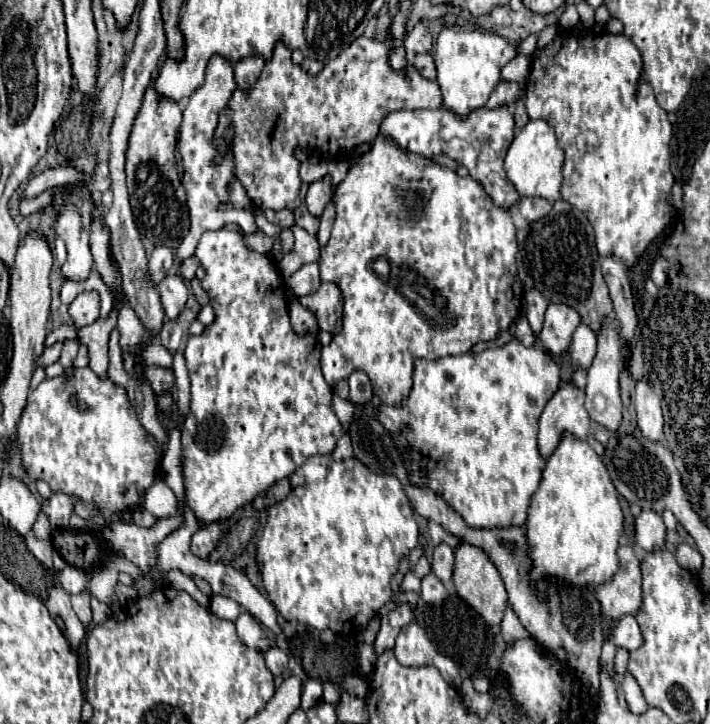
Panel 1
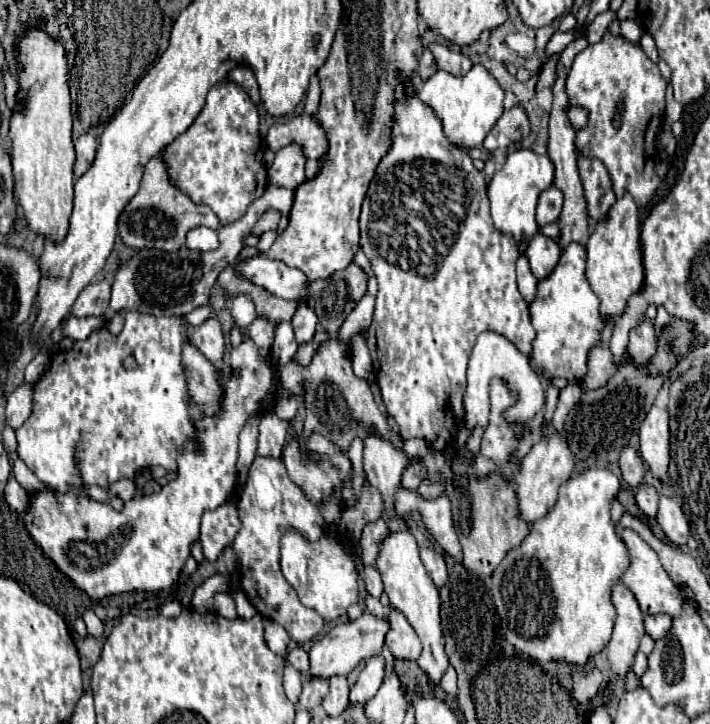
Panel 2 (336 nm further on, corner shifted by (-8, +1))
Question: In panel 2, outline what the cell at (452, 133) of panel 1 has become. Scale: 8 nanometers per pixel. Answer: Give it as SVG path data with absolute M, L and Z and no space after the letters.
M513 106L511 110L503 112L503 116L497 120L497 124L487 134L485 148L487 150L497 150L501 146L509 146L509 144L517 143L521 136L519 128L523 128L521 138L529 136L531 124L529 124L529 118L527 118L523 106Z

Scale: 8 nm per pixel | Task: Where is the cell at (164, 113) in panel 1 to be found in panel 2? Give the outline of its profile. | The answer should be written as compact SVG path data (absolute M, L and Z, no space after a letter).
M161 158L149 160L145 166L139 192L131 198L131 202L125 206L123 214L119 216L119 236L123 244L131 248L157 248L157 250L177 252L185 244L187 232L197 226L219 230L221 222L217 214L211 212L209 206L191 202L191 198L187 198L181 190L177 190L171 184L167 176L167 166Z

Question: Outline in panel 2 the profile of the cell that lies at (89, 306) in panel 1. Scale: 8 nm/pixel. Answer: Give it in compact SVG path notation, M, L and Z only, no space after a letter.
M107 280L91 282L77 296L71 308L71 314L73 316L103 316L109 312L109 298L111 298L111 286Z

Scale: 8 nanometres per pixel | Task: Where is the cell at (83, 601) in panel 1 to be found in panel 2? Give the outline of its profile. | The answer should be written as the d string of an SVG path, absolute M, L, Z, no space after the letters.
M85 610L83 620L85 620L85 626L87 626L89 636L93 636L93 638L101 638L103 636L103 622L95 616L93 610Z

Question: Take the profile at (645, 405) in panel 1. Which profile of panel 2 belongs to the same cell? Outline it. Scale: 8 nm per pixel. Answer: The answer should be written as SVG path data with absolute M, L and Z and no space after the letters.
M653 406L639 430L639 452L651 468L653 476L663 484L669 484L669 414L663 408Z

